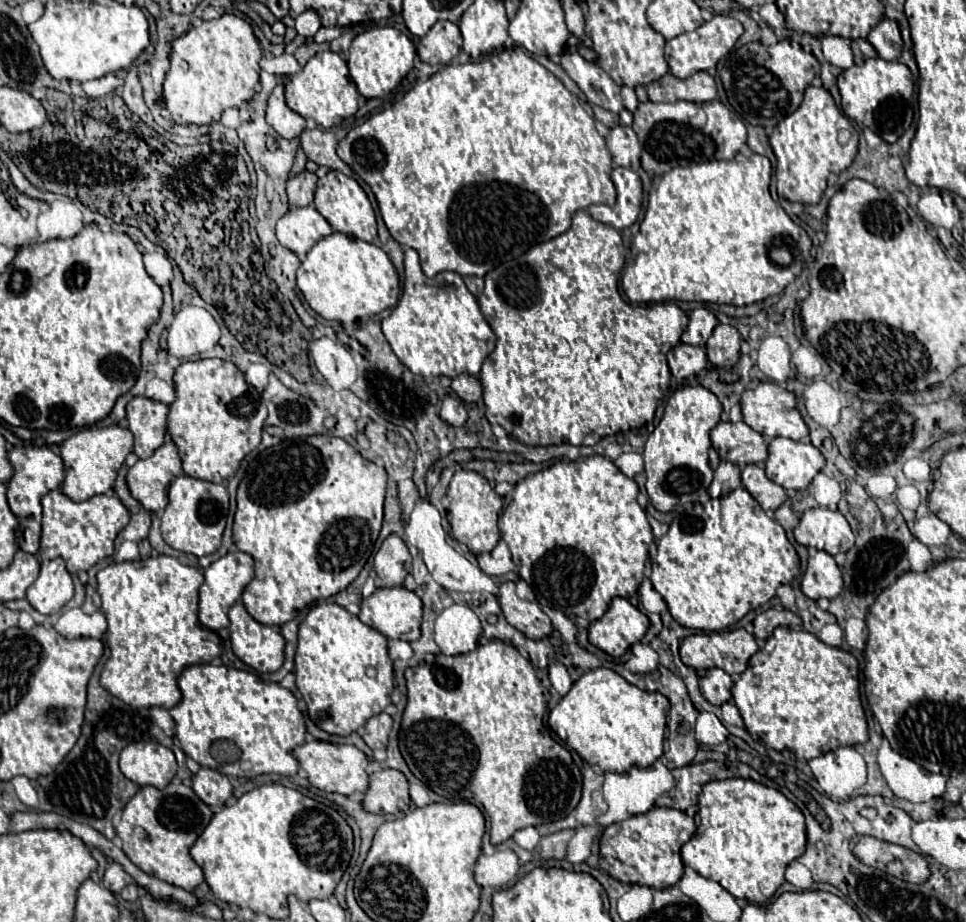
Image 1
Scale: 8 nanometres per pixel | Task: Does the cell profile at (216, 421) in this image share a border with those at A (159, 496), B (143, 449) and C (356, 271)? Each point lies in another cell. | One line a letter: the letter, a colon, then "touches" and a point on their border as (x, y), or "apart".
A: touches (178, 453)
B: touches (166, 423)
C: apart

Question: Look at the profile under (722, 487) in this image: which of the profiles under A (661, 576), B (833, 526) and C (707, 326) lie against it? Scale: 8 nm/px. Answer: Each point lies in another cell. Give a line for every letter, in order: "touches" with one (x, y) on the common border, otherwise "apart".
A: touches (725, 495)
B: apart
C: apart

